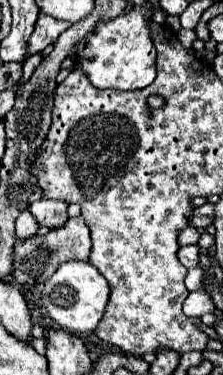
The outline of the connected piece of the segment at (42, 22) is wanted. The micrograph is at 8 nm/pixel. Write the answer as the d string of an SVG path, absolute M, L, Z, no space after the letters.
M38 16L36 28L28 40L28 52L26 52L26 60L38 52L42 52L46 46L54 44L58 40L58 36L68 28L70 24L66 24L64 20L56 20L52 16Z

